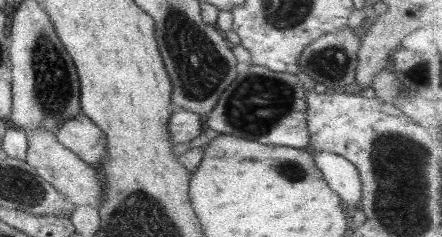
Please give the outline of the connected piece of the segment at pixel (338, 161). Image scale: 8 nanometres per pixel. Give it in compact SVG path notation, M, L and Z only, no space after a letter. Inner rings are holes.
M311 152L329 189L340 196L346 206L357 207L361 200L361 182L353 164L331 152Z

